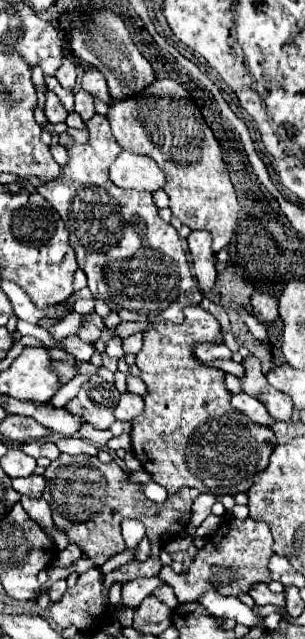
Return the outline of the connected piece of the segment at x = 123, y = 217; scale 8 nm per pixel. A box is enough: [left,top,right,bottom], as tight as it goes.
[37,113,203,323]

